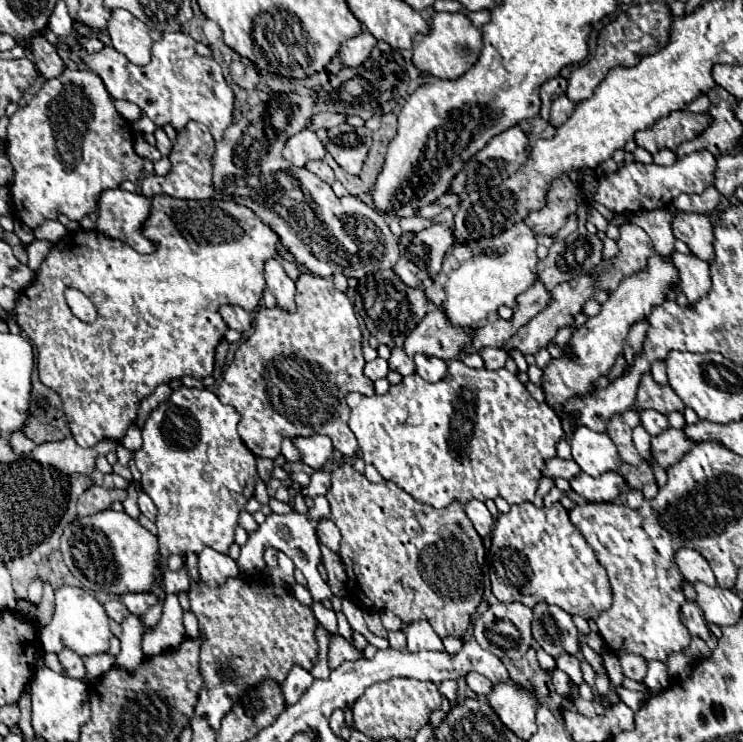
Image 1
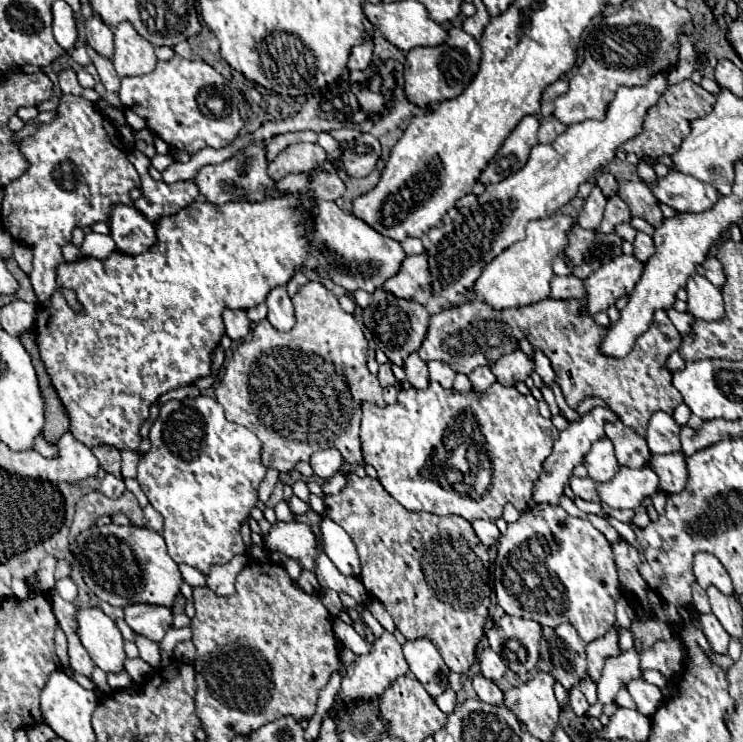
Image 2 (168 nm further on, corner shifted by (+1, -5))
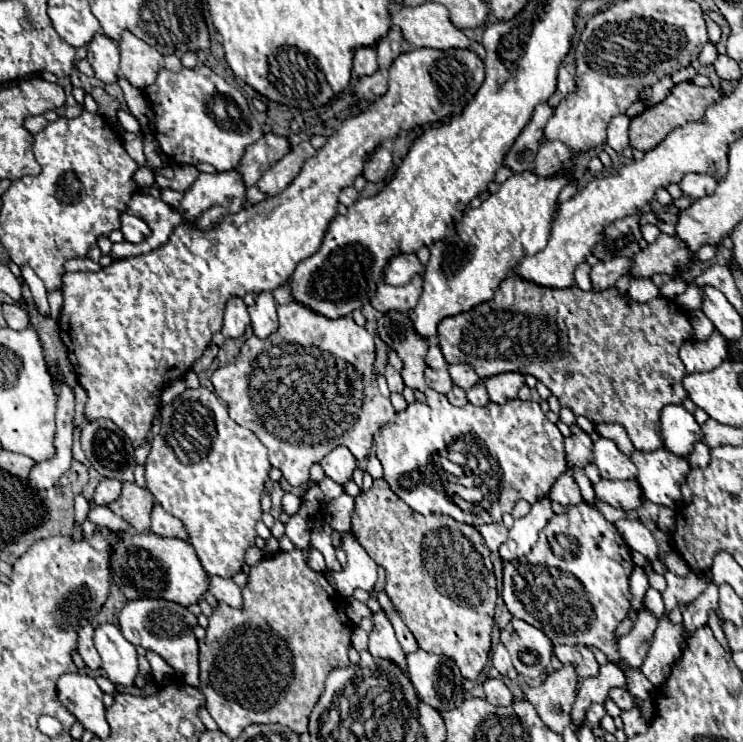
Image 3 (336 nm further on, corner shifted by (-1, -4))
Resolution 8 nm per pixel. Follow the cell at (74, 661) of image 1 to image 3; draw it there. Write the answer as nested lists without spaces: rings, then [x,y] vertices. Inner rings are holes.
[[[90,624],[80,628],[80,632],[78,632],[78,654],[82,656],[82,660],[86,662],[88,668],[98,670],[102,666],[102,658],[96,650],[92,638],[94,638],[94,628]]]

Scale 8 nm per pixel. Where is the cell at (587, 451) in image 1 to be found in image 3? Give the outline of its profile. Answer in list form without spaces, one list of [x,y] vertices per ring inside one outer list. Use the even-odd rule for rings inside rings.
[[[598,438],[594,442],[594,462],[600,468],[602,478],[606,480],[634,480],[636,466],[634,462],[608,438]]]

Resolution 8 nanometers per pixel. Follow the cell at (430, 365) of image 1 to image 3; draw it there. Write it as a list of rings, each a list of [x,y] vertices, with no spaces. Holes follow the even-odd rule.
[[[452,364],[448,370],[450,370],[454,384],[460,386],[462,390],[470,390],[470,388],[478,386],[478,382],[482,380],[468,364]]]

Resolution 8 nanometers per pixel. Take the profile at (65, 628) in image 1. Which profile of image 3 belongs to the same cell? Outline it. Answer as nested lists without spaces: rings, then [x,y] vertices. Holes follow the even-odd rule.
[[[114,624],[98,626],[94,632],[94,644],[104,662],[106,676],[114,684],[132,686],[138,676],[138,654],[120,630]]]

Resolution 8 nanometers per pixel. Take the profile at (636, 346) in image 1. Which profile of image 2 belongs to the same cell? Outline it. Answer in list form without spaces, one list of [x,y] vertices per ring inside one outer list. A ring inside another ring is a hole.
[[[480,299],[466,301],[458,307],[444,309],[430,317],[426,339],[416,351],[422,361],[444,361],[454,371],[472,373],[480,365],[492,365],[500,355],[506,355],[518,347],[518,339],[526,337],[530,345],[544,351],[552,361],[556,383],[560,385],[566,403],[576,409],[578,403],[590,395],[606,401],[606,405],[618,413],[620,421],[632,427],[636,433],[644,433],[648,419],[656,411],[672,411],[682,403],[682,395],[670,383],[672,375],[664,369],[664,363],[672,351],[678,349],[682,335],[668,319],[666,311],[656,311],[650,329],[642,333],[626,359],[614,359],[598,353],[598,343],[604,335],[604,327],[598,327],[590,315],[580,313],[580,299],[556,301],[544,299],[530,307],[496,311]]]

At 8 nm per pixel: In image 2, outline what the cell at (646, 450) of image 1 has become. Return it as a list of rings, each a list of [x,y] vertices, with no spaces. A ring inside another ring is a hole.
[[[650,453],[650,467],[658,471],[658,479],[662,483],[662,491],[666,493],[680,493],[686,485],[686,465],[682,453],[670,453],[670,455],[654,455]]]

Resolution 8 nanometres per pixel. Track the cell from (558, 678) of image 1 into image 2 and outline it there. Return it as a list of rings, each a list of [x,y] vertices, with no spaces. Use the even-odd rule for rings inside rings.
[[[572,687],[570,691],[568,691],[568,703],[570,703],[570,707],[572,707],[572,711],[576,713],[576,715],[586,715],[586,711],[588,711],[588,701],[586,701],[586,697],[582,695],[582,691],[578,689],[578,687]]]

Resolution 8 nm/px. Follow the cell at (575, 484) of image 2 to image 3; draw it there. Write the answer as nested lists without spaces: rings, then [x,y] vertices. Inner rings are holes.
[[[602,480],[594,484],[594,492],[600,500],[620,510],[638,510],[644,504],[644,498],[640,498],[640,486],[636,486],[636,480],[626,480],[626,482]]]

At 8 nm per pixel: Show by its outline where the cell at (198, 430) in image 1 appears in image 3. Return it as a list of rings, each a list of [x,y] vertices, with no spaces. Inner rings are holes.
[[[208,388],[186,390],[162,408],[162,424],[158,436],[152,440],[152,450],[146,460],[146,486],[154,498],[180,518],[190,534],[190,544],[194,546],[202,566],[210,576],[232,578],[244,566],[244,554],[256,540],[256,522],[262,518],[260,496],[270,470],[266,446],[246,428],[230,420],[226,406]]]

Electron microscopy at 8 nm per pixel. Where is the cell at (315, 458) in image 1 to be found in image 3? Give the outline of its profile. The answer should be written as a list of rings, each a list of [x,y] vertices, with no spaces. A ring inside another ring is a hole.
[[[338,446],[336,450],[324,456],[320,466],[324,468],[326,476],[336,480],[338,484],[346,484],[348,480],[352,480],[352,472],[356,470],[356,458],[346,446]]]

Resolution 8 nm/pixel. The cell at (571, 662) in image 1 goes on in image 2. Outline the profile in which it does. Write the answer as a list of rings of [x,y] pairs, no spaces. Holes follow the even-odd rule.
[[[590,677],[582,679],[582,683],[578,683],[578,687],[580,687],[580,691],[586,695],[586,699],[590,701],[590,705],[596,703],[596,685],[590,681]]]

